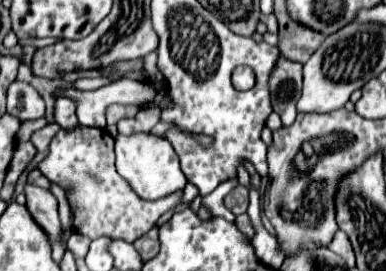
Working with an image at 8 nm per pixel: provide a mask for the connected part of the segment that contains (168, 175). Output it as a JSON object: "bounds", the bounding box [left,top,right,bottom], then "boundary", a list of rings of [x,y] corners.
{"bounds":[115,133,187,201],"boundary":[[[149,133],[135,135],[117,135],[115,137],[115,155],[117,155],[117,171],[131,189],[145,201],[157,201],[167,197],[169,193],[177,193],[187,185],[187,179],[179,167],[179,157],[171,143],[163,137],[155,137]]]}

